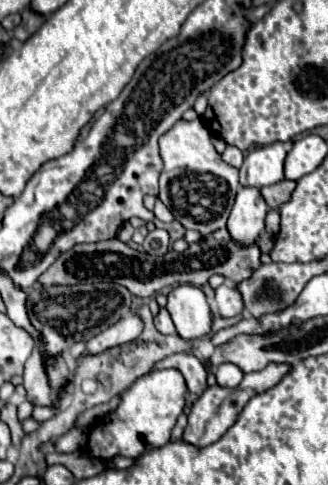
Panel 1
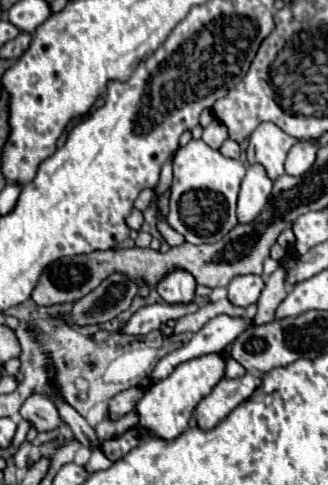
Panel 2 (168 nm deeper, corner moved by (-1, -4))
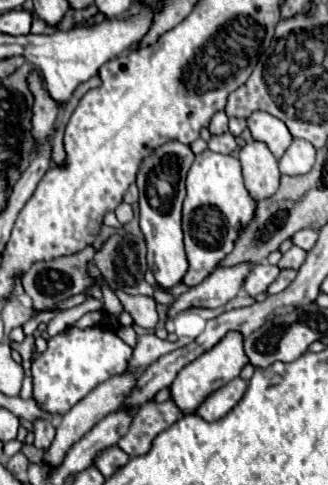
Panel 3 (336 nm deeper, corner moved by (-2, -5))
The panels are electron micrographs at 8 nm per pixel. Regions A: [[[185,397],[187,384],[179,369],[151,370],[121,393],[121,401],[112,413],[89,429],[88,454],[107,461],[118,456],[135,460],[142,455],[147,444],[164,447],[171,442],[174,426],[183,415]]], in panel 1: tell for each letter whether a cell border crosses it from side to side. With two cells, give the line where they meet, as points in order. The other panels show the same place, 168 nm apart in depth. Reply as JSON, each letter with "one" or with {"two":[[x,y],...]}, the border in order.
{"A":"one"}

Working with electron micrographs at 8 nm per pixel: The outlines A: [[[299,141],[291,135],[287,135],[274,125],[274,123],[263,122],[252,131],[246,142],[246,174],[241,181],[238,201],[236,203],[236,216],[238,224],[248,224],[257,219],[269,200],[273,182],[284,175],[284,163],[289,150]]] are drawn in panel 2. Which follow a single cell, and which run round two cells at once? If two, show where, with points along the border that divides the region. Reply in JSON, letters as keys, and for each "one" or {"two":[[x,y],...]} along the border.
{"A":{"two":[[246,164],[260,164],[266,172],[266,176],[272,182]]}}

